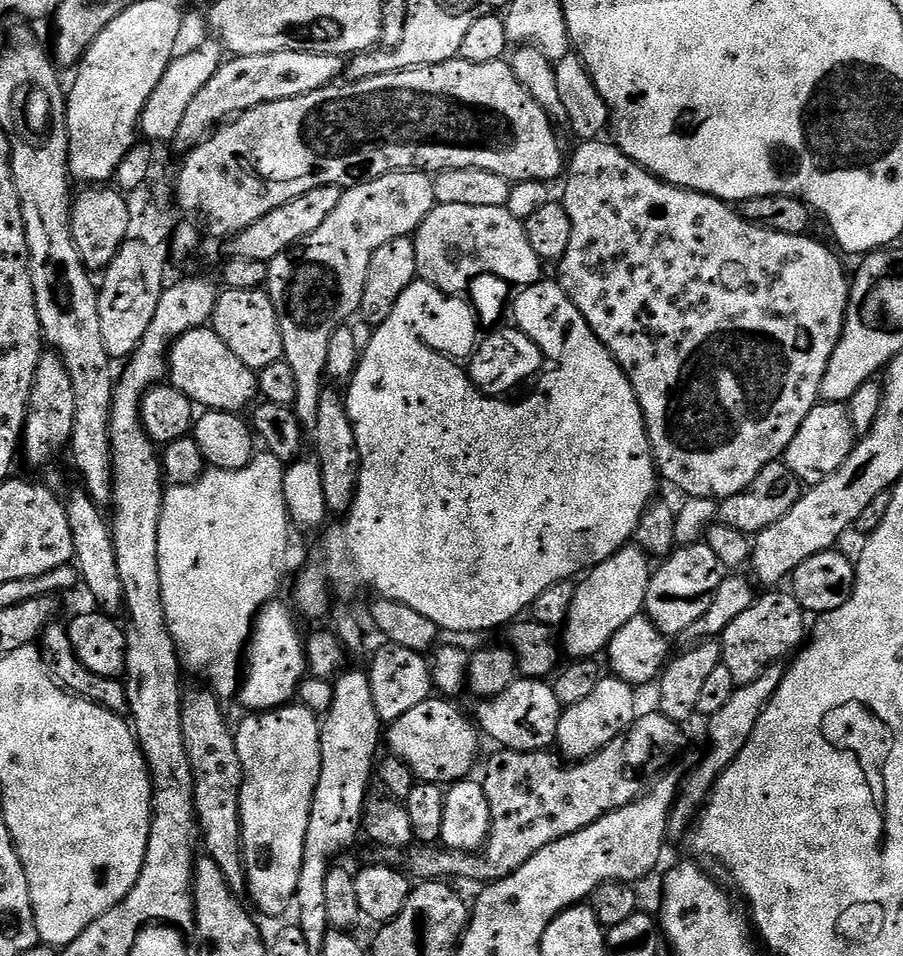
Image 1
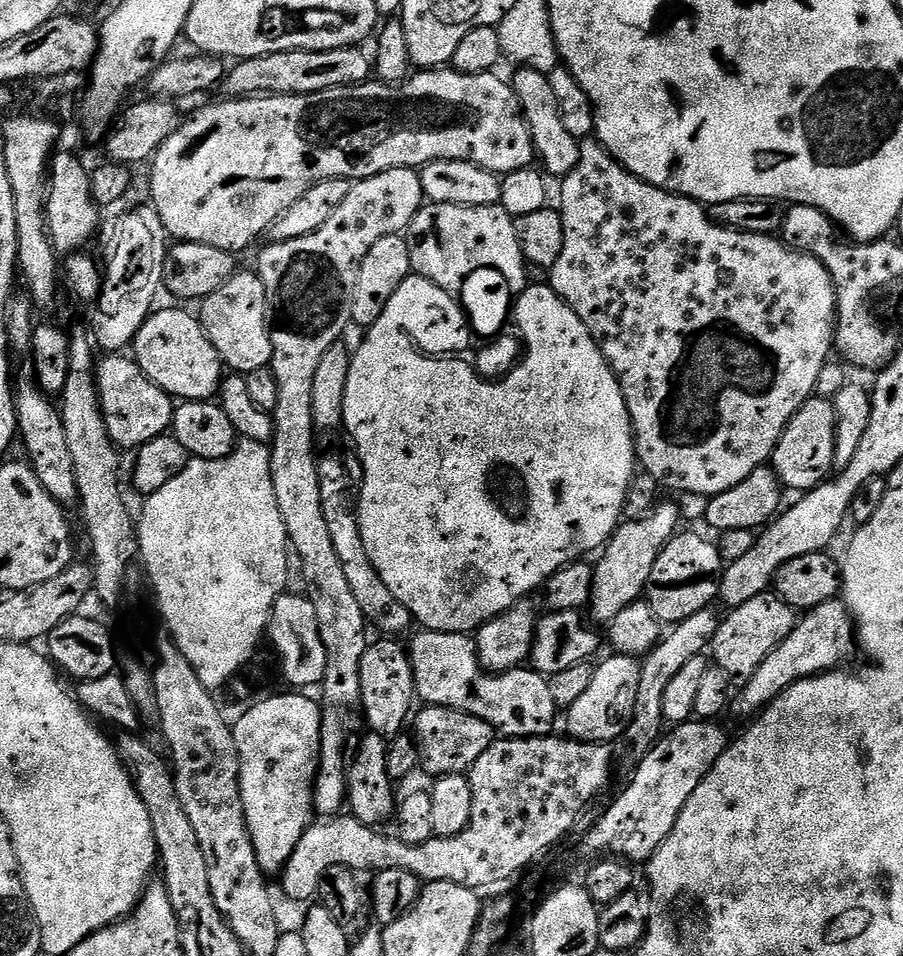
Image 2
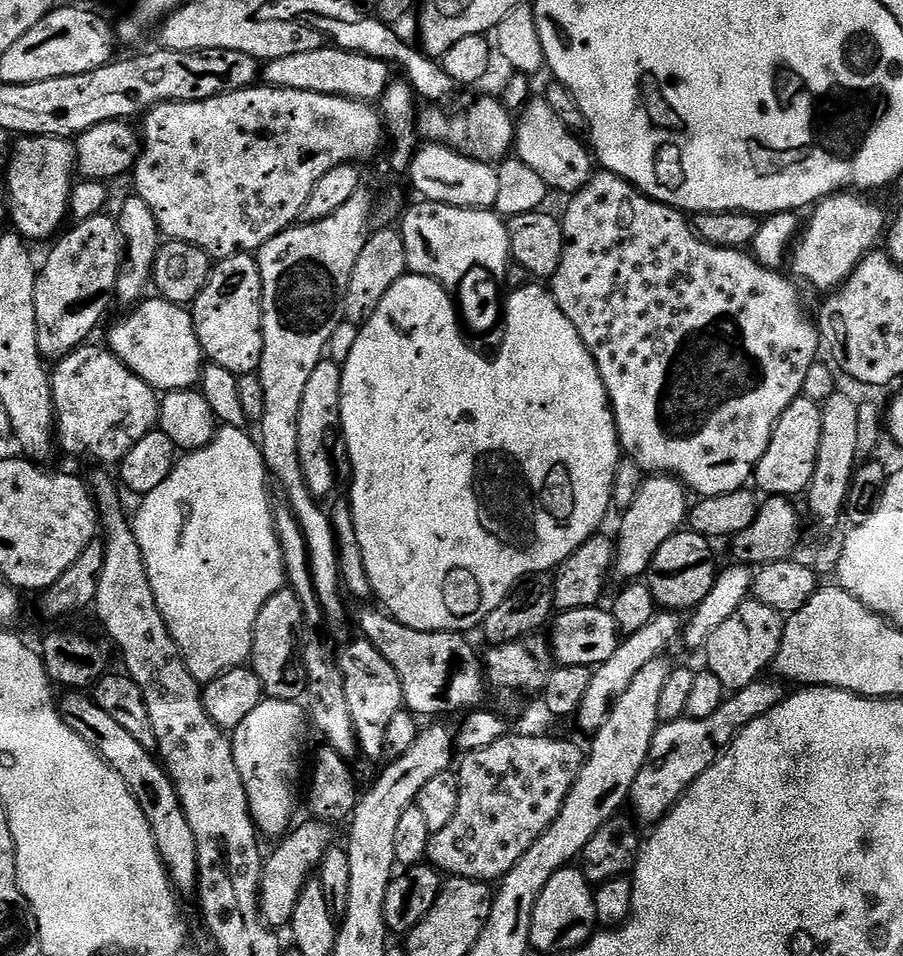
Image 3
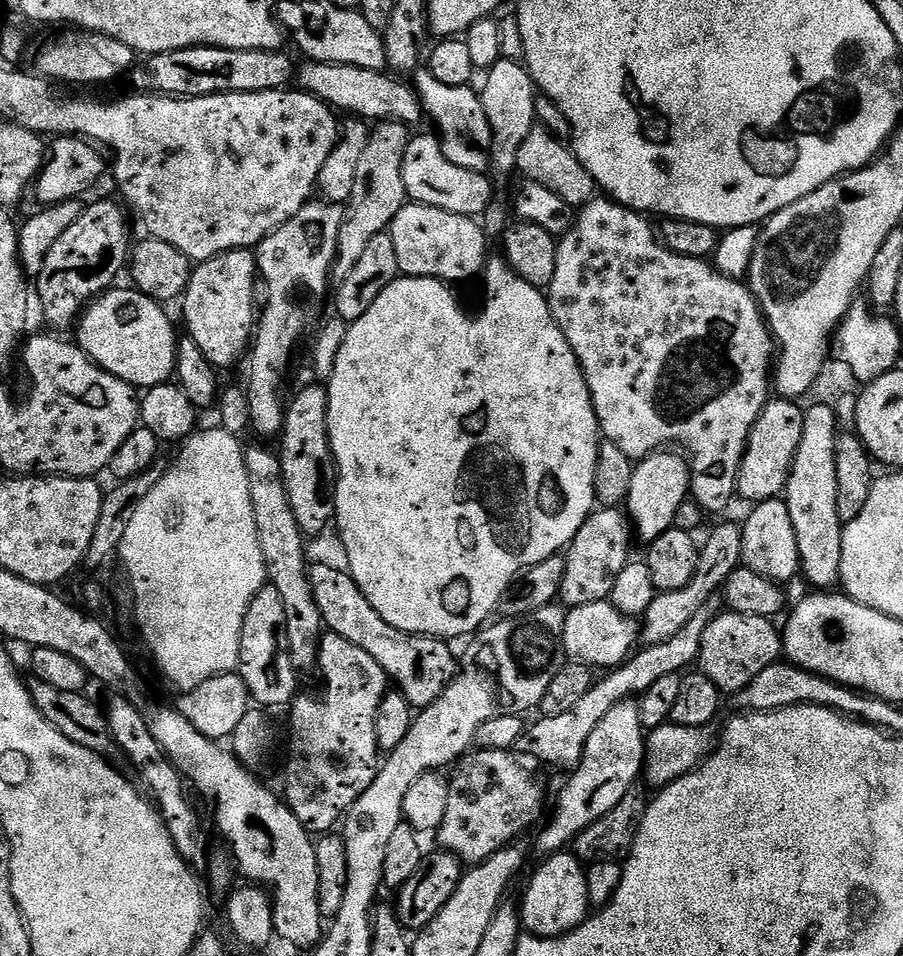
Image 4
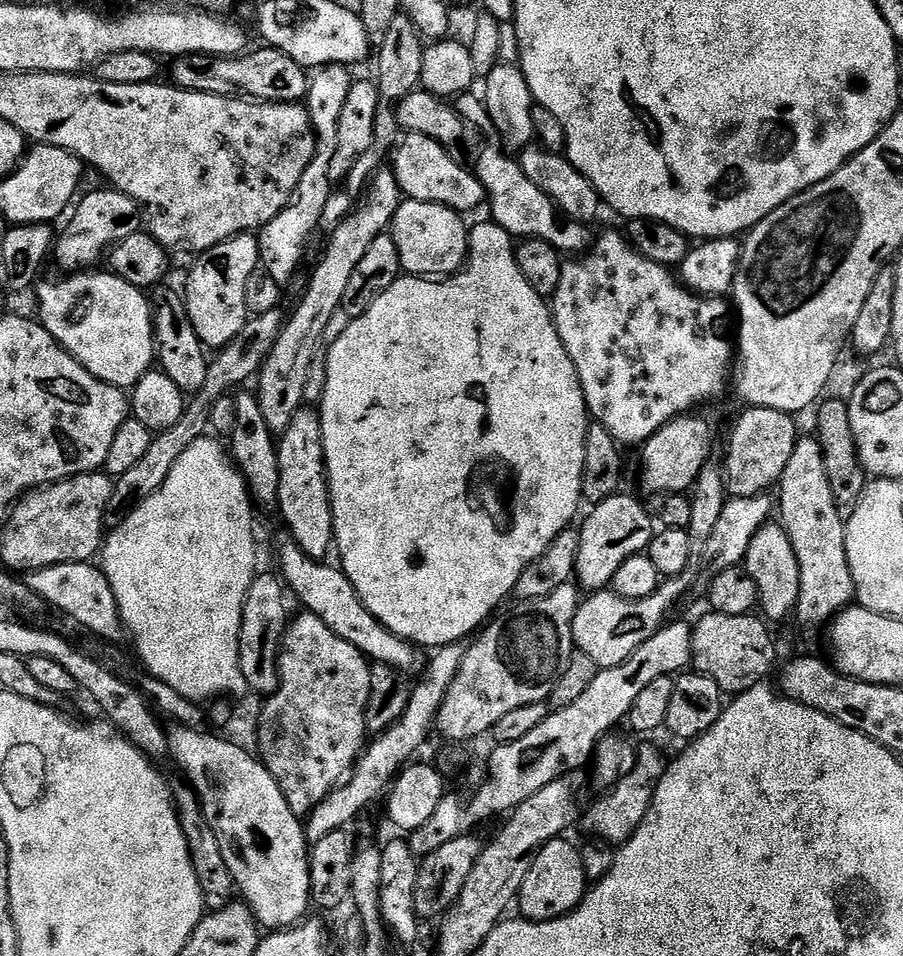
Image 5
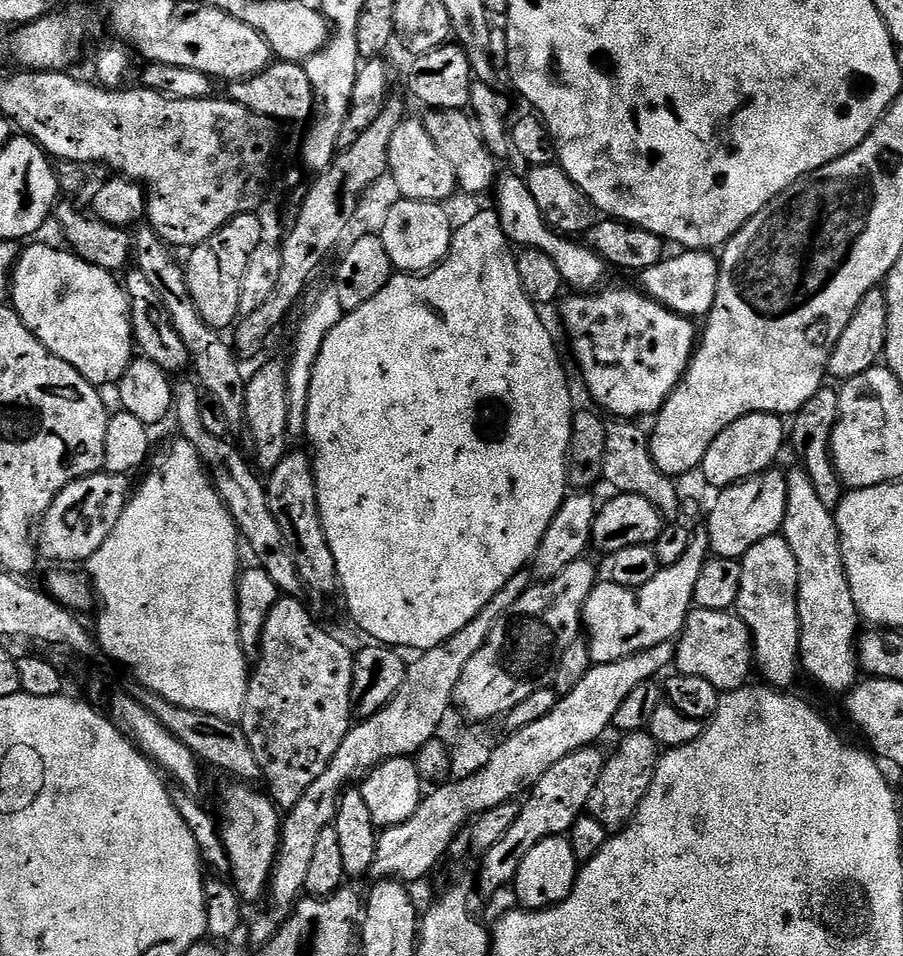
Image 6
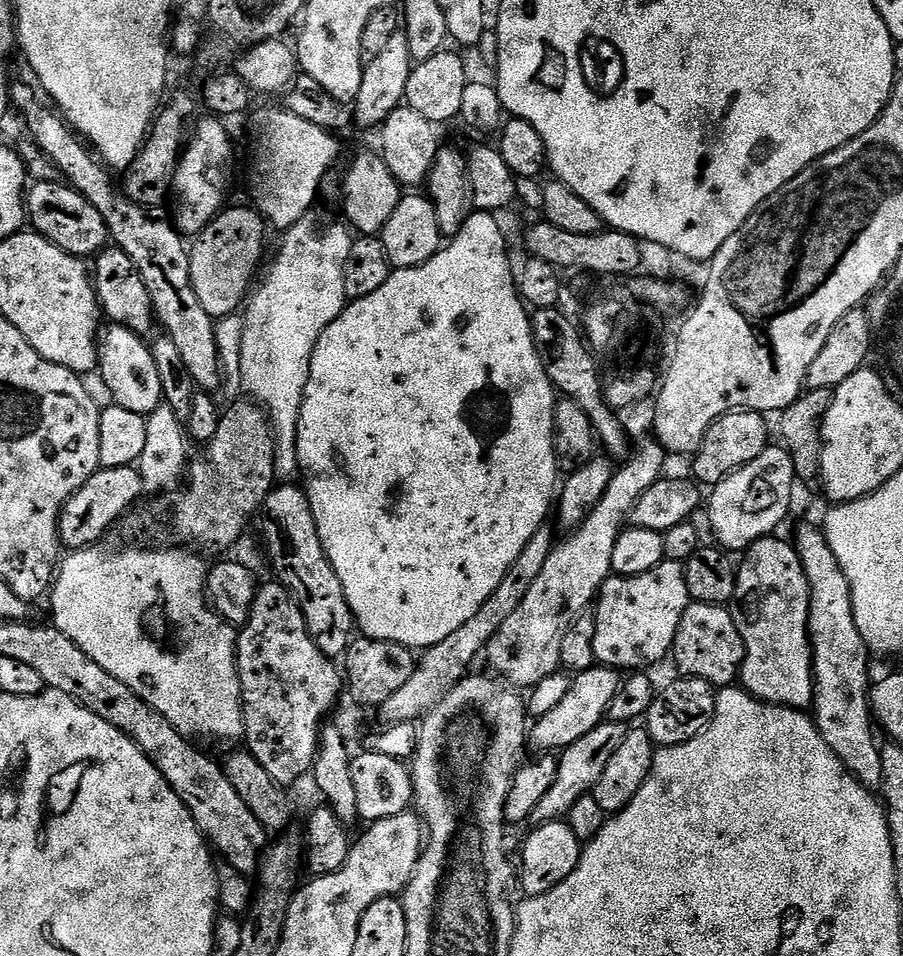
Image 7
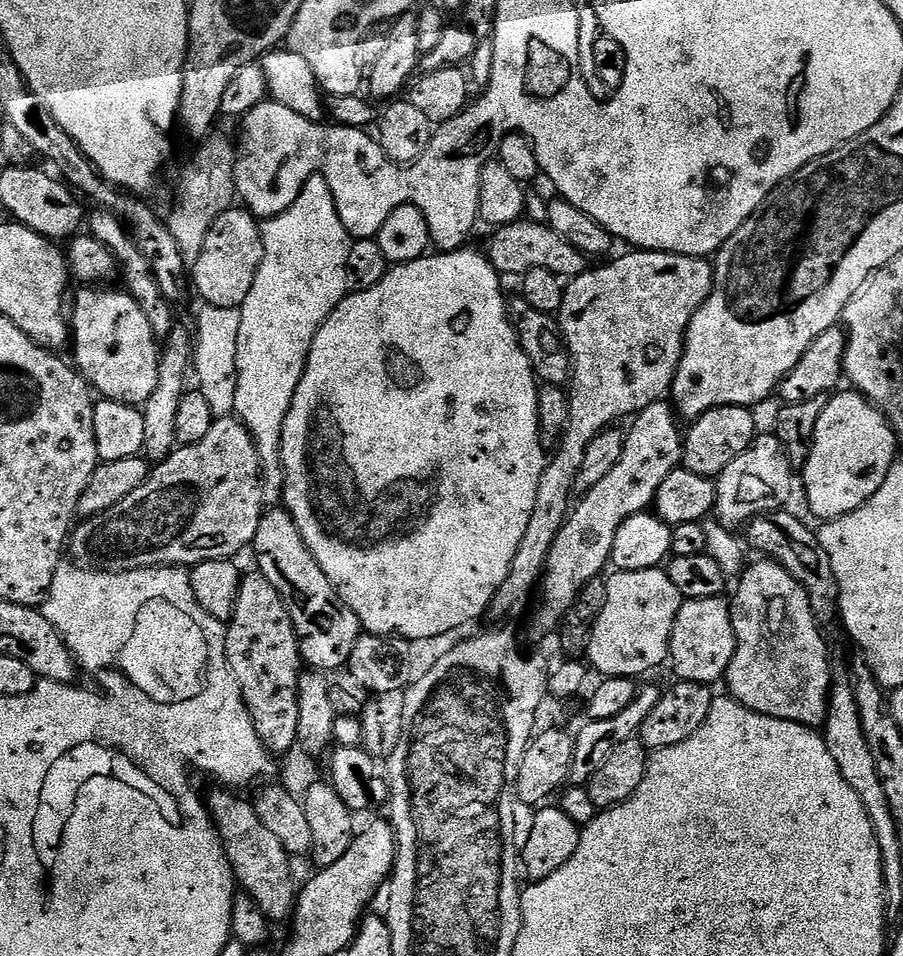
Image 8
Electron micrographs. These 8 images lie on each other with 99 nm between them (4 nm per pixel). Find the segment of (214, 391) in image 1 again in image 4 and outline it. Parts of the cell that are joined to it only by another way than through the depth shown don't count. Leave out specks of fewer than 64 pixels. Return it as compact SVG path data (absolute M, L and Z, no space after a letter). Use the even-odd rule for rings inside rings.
M113 287L103 296L96 297L84 309L75 329L75 339L99 368L105 368L137 390L169 383L176 371L178 343L171 318L160 309L163 308L161 301L151 300L135 287L120 287Z

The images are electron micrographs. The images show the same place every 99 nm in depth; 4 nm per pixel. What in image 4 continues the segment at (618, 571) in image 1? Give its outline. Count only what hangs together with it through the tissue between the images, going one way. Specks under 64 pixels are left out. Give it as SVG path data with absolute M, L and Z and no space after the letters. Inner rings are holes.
M676 450L652 452L633 467L626 515L635 535L639 539L641 536L645 545L652 544L674 527L678 510L689 499L691 486L689 461Z

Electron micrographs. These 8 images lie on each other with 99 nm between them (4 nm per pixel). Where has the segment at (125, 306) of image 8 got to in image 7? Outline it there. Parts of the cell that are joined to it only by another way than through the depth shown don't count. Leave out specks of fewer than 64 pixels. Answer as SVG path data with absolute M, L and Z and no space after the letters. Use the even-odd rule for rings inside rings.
M109 327L102 342L101 360L98 365L98 376L104 379L108 392L115 404L126 410L134 410L134 414L148 413L161 407L164 400L162 378L158 376L158 366L152 357L152 348L141 337L128 328Z

